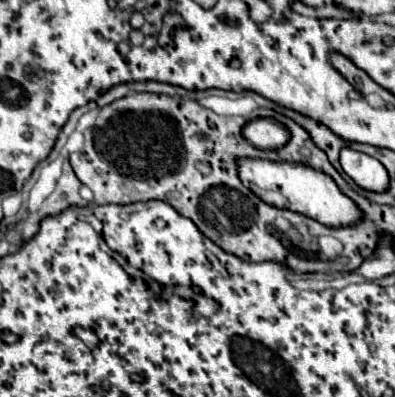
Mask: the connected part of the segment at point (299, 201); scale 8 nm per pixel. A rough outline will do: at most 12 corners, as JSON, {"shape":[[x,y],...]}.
{"shape":[[238,158],[248,190],[330,228],[363,212],[322,170]]}

